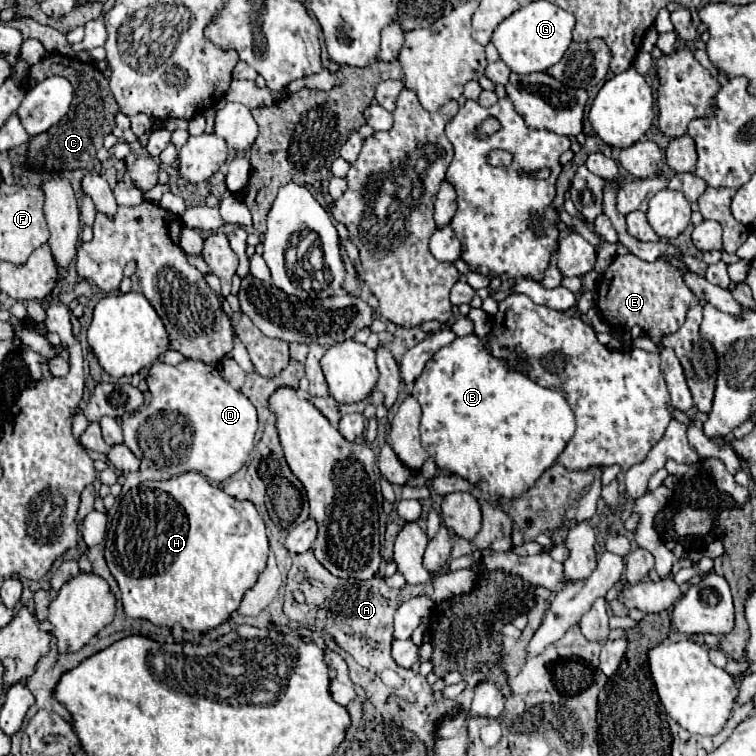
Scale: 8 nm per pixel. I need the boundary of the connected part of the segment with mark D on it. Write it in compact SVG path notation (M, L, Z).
M193 359L175 367L157 361L149 369L147 385L151 403L145 411L135 411L121 423L125 445L141 461L169 475L199 471L217 483L243 467L253 449L257 411L243 393L221 377L219 369Z

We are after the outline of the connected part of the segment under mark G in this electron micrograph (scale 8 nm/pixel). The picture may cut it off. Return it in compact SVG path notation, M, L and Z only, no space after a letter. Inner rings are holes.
M533 1L499 23L493 31L493 43L501 55L501 61L505 61L513 73L539 73L555 65L565 55L571 43L573 27L575 17L569 11L547 1Z

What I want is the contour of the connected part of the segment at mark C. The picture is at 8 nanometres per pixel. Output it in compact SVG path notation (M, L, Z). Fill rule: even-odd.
M49 55L37 65L29 67L27 79L43 79L49 75L63 75L71 79L75 87L75 99L73 107L55 127L49 131L31 137L29 149L25 155L25 167L29 171L73 171L73 169L87 169L93 173L99 173L101 161L95 157L97 149L103 145L103 139L107 133L113 131L115 125L115 113L119 111L115 97L109 89L109 79L95 67L87 65L73 57L61 57L61 55Z

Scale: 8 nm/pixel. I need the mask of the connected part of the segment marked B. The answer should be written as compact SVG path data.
M469 333L457 337L453 343L441 347L425 365L415 381L413 393L423 409L421 417L421 445L441 471L449 471L467 479L479 489L481 497L489 503L499 499L517 499L547 471L575 433L575 415L557 389L541 387L525 373L511 369L505 359L493 357L485 343Z

